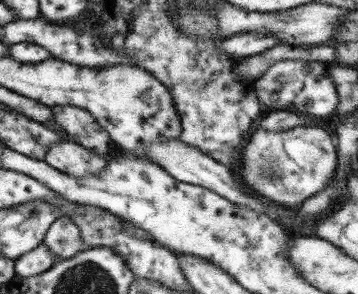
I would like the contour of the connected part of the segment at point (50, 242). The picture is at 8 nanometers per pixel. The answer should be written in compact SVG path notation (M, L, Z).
M58 217L48 227L41 240L57 261L72 258L77 252L82 252L87 246L83 243L79 228L68 217Z

